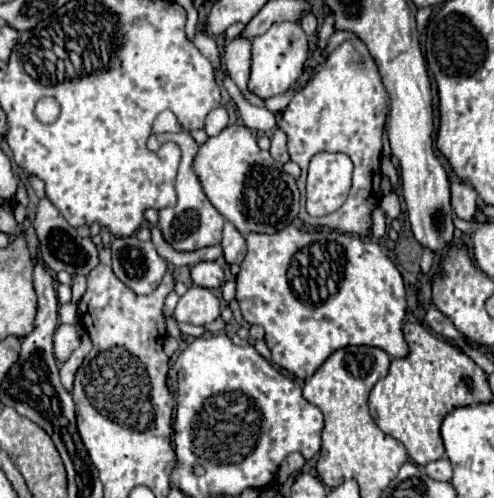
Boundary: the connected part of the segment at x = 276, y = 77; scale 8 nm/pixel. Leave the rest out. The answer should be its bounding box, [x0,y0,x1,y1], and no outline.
[248,23,308,99]

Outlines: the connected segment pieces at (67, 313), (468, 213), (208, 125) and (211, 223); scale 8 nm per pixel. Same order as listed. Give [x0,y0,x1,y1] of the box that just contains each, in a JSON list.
[[58,303,78,323],[452,183,478,219],[204,107,228,135],[148,133,224,251]]

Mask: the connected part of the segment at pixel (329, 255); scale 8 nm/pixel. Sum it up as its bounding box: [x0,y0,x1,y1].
[236,225,408,379]

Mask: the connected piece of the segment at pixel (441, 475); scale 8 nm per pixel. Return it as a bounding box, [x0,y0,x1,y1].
[426,457,452,481]

